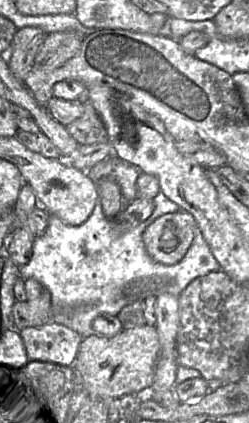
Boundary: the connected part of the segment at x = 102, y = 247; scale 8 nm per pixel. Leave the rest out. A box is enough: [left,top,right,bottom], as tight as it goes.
[20,192,221,338]

